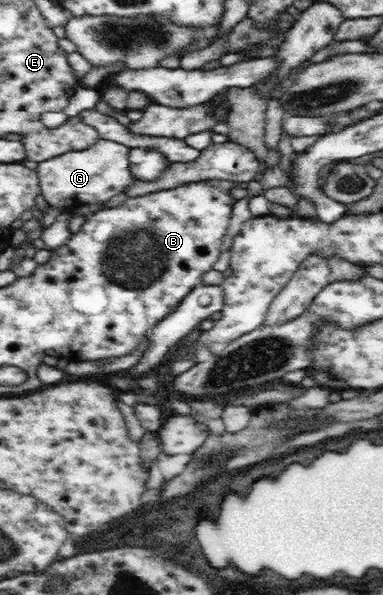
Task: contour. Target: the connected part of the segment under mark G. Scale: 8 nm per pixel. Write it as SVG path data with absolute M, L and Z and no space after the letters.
M100 139L86 150L75 150L39 162L37 168L45 200L52 206L66 206L72 211L78 204L104 202L132 184L129 148L109 139Z

